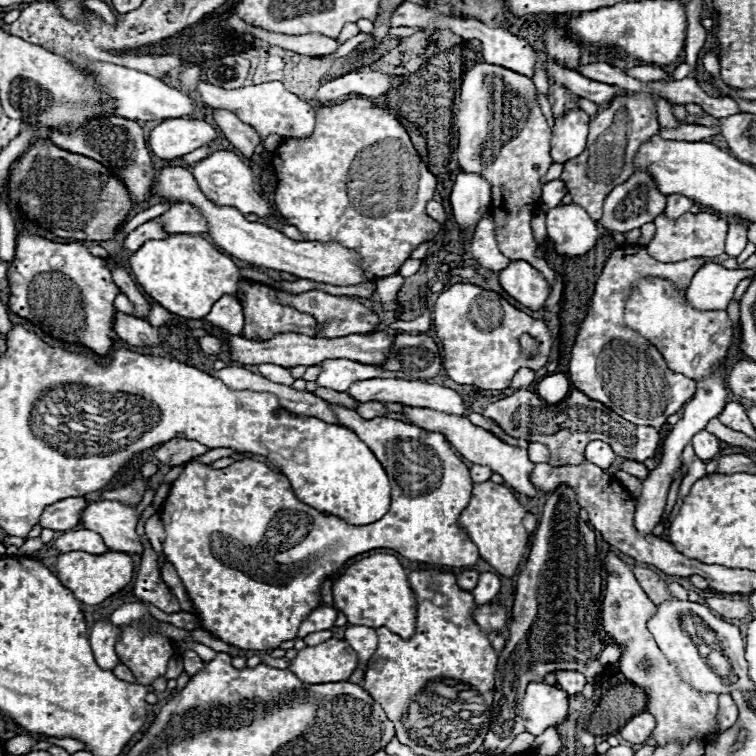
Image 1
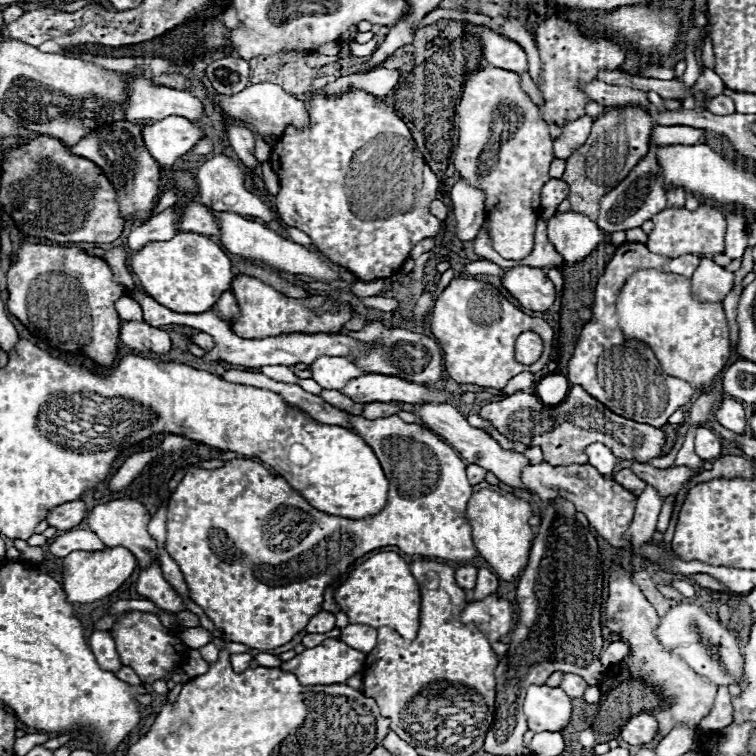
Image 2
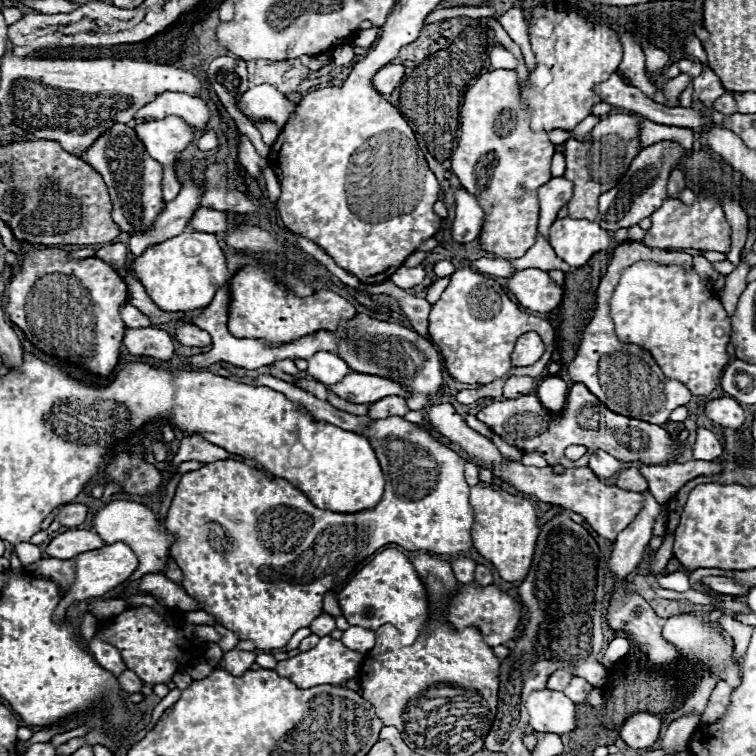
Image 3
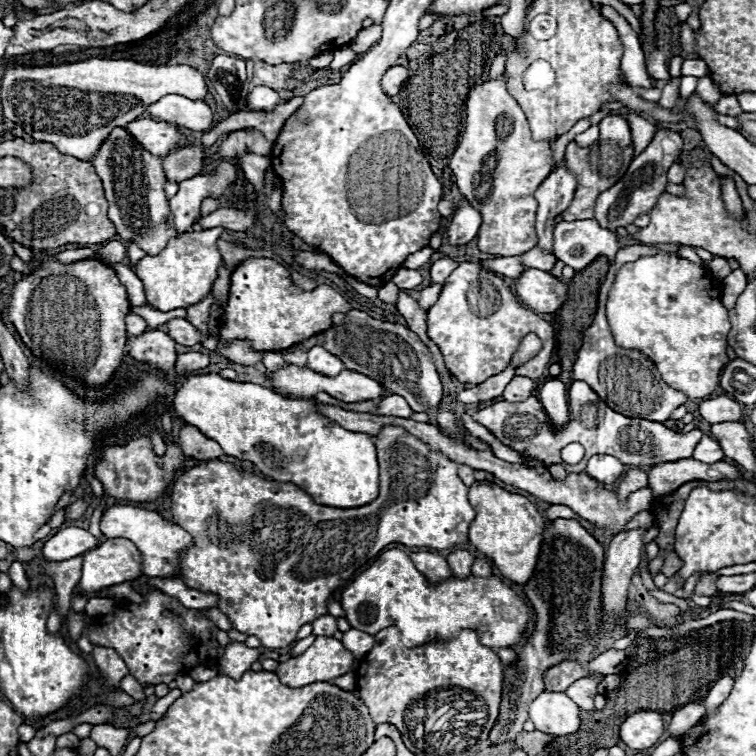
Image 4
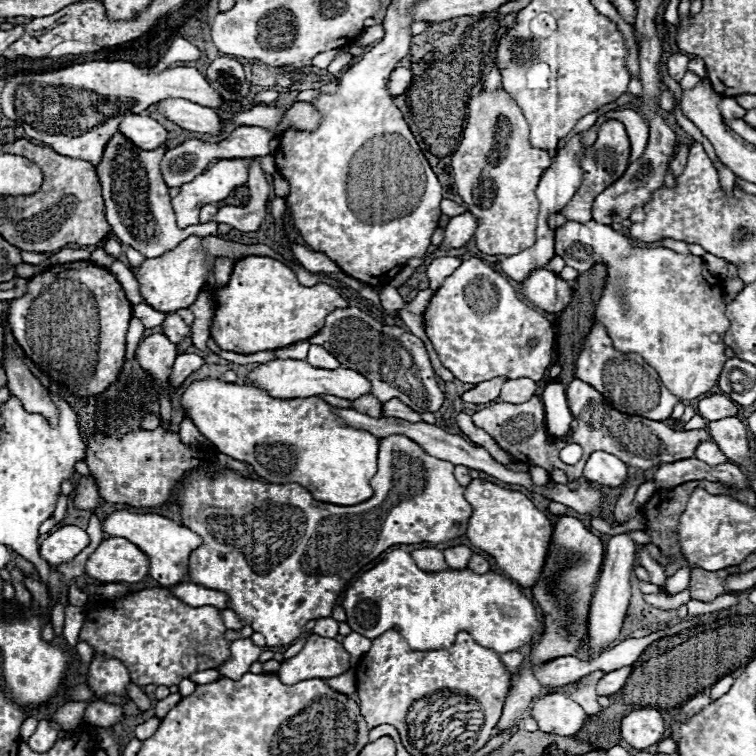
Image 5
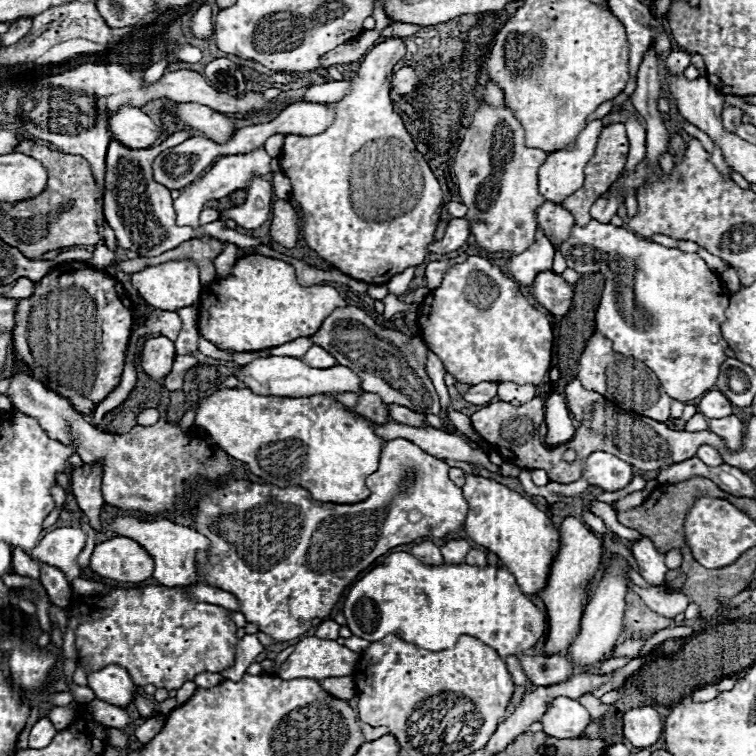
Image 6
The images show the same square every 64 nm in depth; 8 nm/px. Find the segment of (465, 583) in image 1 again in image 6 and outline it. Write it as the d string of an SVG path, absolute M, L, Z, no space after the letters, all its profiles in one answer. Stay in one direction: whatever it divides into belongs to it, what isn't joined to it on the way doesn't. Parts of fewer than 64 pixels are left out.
M450 540L440 550L442 550L446 564L464 564L464 558L470 550L470 544L466 540Z

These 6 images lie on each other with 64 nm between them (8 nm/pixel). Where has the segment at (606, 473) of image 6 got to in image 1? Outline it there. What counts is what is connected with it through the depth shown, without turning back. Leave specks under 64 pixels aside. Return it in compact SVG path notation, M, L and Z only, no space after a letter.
M600 440L590 442L586 446L586 450L584 450L584 456L586 456L588 462L600 466L602 470L608 470L610 464L614 462L614 458L616 458L616 454L612 452L612 448L606 442L600 442Z

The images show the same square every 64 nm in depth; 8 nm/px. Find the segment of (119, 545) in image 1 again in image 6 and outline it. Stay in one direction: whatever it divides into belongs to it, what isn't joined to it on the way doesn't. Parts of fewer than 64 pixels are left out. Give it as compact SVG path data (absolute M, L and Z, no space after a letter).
M116 516L110 524L108 530L114 532L116 536L126 536L132 538L134 542L138 542L154 560L154 578L162 584L162 586L188 586L188 584L196 584L200 582L200 576L196 572L194 566L194 556L200 550L208 550L210 542L206 540L206 536L202 536L200 532L174 524L166 518L156 518L156 520L140 520L134 516Z

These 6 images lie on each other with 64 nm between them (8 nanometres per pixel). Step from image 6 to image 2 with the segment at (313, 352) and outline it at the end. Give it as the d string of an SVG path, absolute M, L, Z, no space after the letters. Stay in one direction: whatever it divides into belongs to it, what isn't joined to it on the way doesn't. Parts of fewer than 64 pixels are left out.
M320 356L314 364L310 364L310 370L312 378L328 390L342 390L346 380L366 374L366 370L358 368L352 360L342 356Z

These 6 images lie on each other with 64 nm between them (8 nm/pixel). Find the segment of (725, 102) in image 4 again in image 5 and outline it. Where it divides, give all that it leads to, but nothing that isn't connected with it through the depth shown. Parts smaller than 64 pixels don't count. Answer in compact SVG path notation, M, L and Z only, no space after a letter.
M724 96L720 102L718 102L718 108L722 112L722 116L726 120L732 120L732 118L742 118L746 114L746 110L742 106L738 106L736 98L734 96Z

